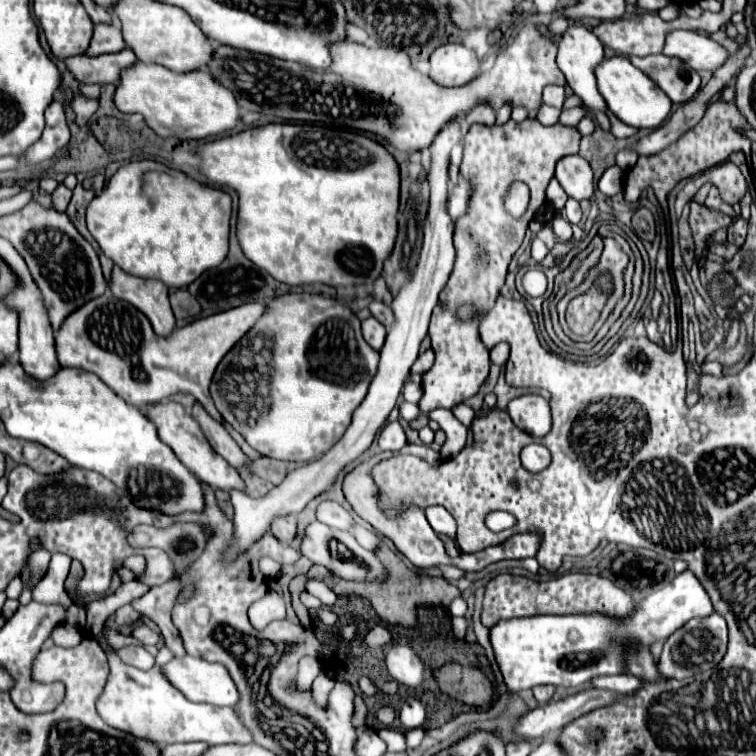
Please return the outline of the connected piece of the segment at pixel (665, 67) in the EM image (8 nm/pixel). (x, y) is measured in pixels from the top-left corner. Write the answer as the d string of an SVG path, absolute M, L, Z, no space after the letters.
M658 53L648 57L630 57L630 61L648 75L672 99L672 103L686 103L700 89L700 75L678 57Z

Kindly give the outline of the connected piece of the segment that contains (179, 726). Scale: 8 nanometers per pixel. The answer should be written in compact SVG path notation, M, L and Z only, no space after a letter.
M162 645L156 657L156 665L150 671L140 671L132 665L112 661L110 677L104 687L104 695L98 699L100 717L124 731L132 731L136 737L156 739L162 745L168 743L188 743L188 741L204 741L208 745L224 745L224 743L252 743L254 737L248 727L240 721L238 713L230 707L212 707L206 703L188 701L162 673L162 667L172 659L168 647Z

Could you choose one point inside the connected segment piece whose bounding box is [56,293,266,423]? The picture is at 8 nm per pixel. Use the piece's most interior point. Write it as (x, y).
(109, 337)

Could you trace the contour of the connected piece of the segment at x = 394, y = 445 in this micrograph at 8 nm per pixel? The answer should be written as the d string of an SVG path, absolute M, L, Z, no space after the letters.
M398 421L388 423L378 437L378 445L382 451L400 451L406 445L406 435L402 425Z

